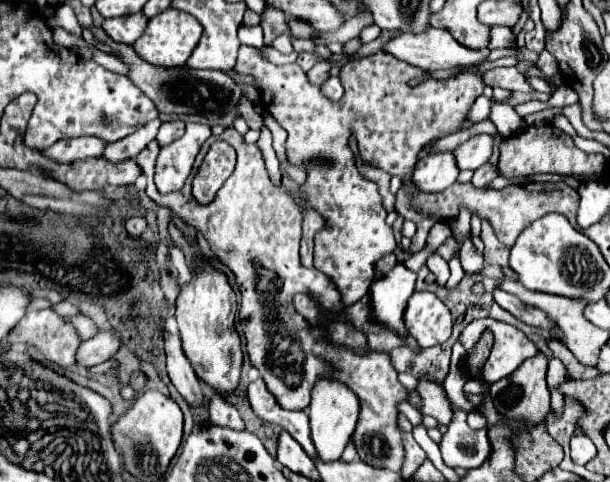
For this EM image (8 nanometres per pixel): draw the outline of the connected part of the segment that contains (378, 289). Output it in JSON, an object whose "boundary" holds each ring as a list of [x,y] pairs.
{"boundary":[[[397,263],[393,271],[389,271],[383,279],[371,283],[369,287],[373,317],[405,335],[409,347],[417,347],[417,343],[403,331],[403,307],[407,307],[407,299],[415,289],[415,281],[417,273],[407,269],[403,263]]]}

